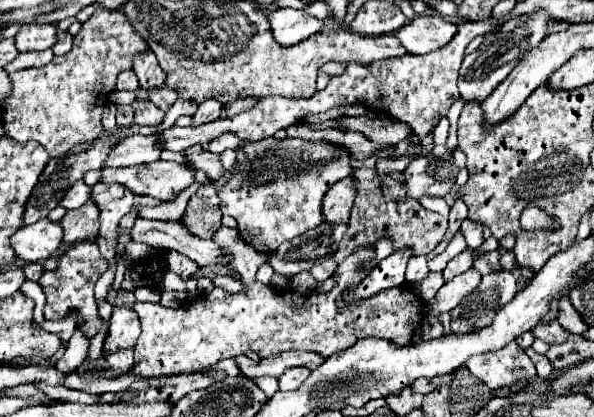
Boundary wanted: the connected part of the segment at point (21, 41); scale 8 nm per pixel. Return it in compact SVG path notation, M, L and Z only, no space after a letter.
M26 24L20 28L16 34L16 48L20 52L30 52L30 50L48 50L54 46L58 34L58 26L52 24Z

